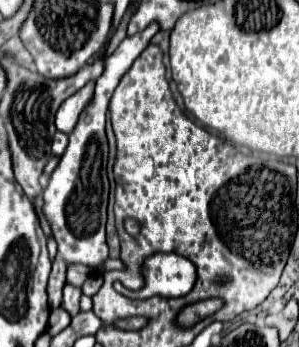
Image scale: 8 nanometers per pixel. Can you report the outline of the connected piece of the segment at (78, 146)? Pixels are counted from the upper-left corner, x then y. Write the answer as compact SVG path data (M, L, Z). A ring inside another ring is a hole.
M149 24L139 34L127 36L113 54L103 58L103 74L95 80L93 98L79 116L75 130L69 134L69 144L59 158L57 168L51 174L51 180L43 192L43 212L51 222L53 236L57 242L57 258L52 264L47 284L48 302L51 309L61 306L63 288L66 284L66 269L73 264L85 264L93 270L99 270L103 262L109 258L109 248L105 240L105 220L107 220L107 198L109 198L109 184L105 174L107 162L107 136L105 136L105 120L107 120L107 106L117 88L121 76L131 68L135 58L145 50L149 40L159 32L159 24Z

